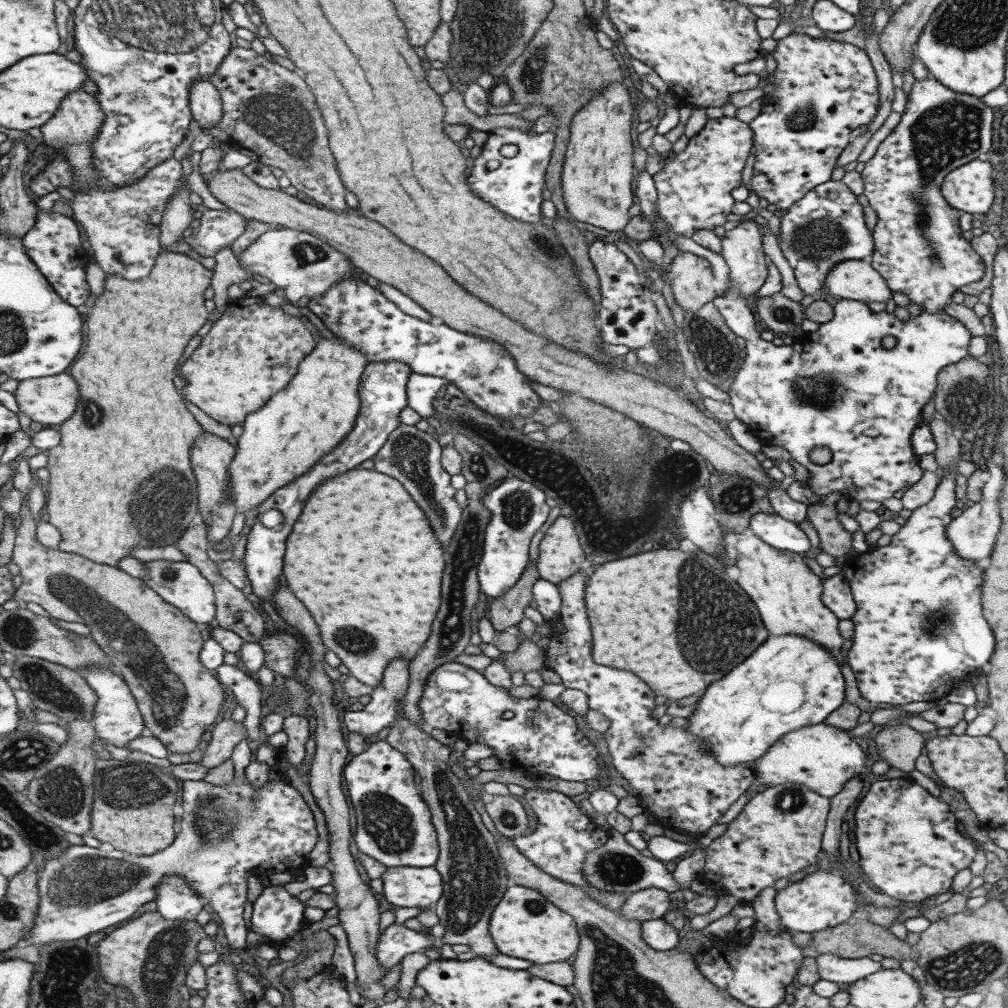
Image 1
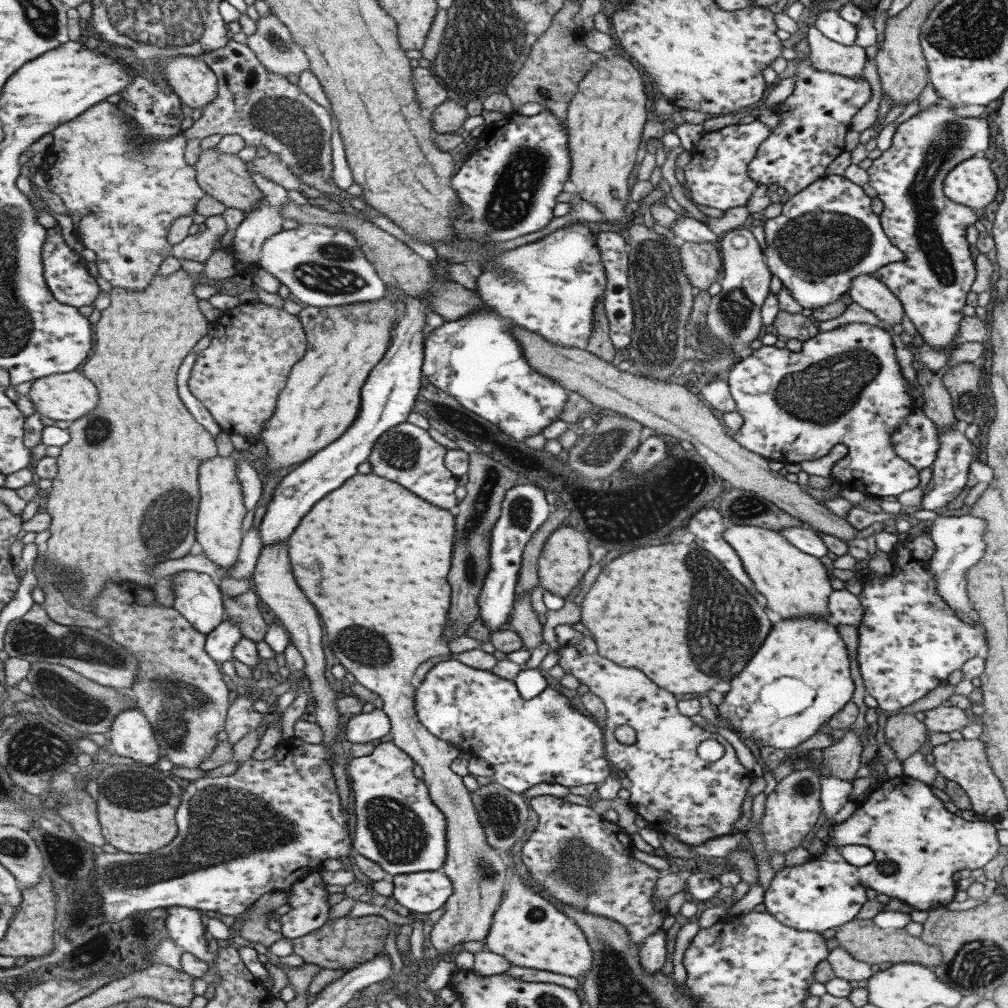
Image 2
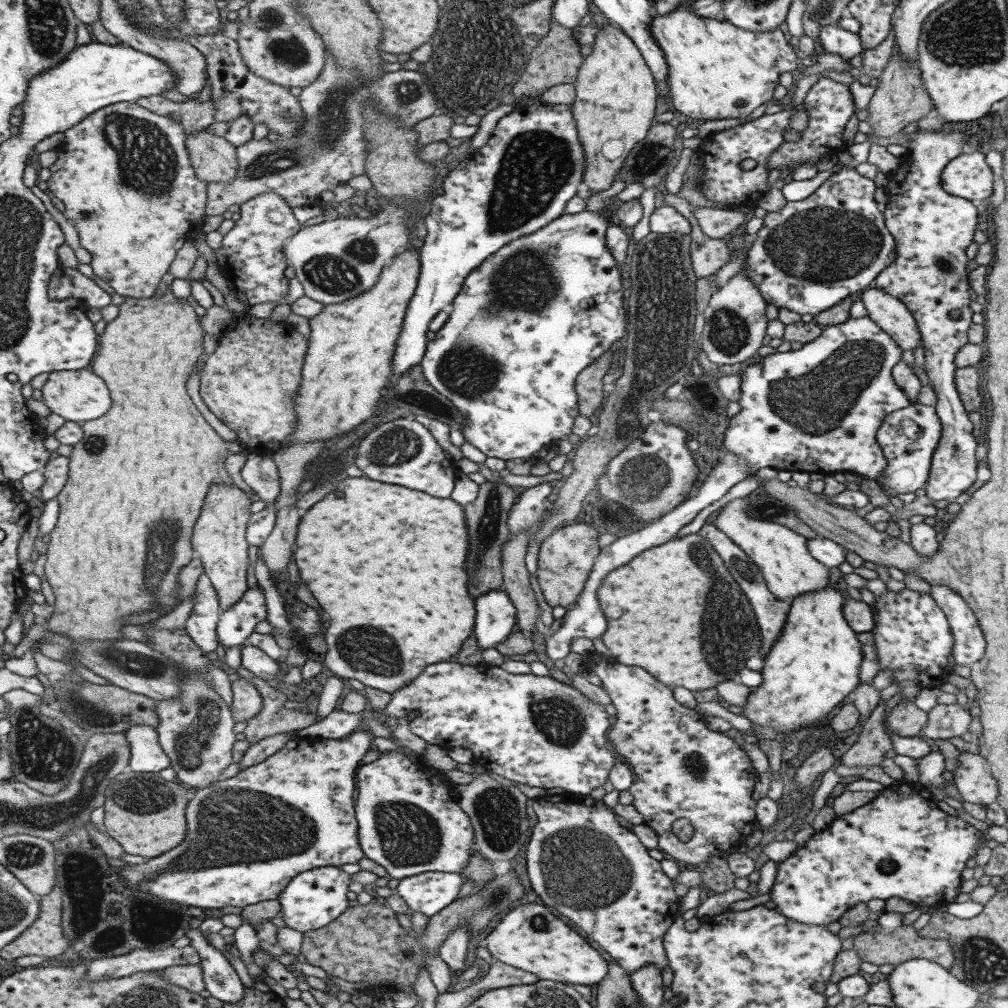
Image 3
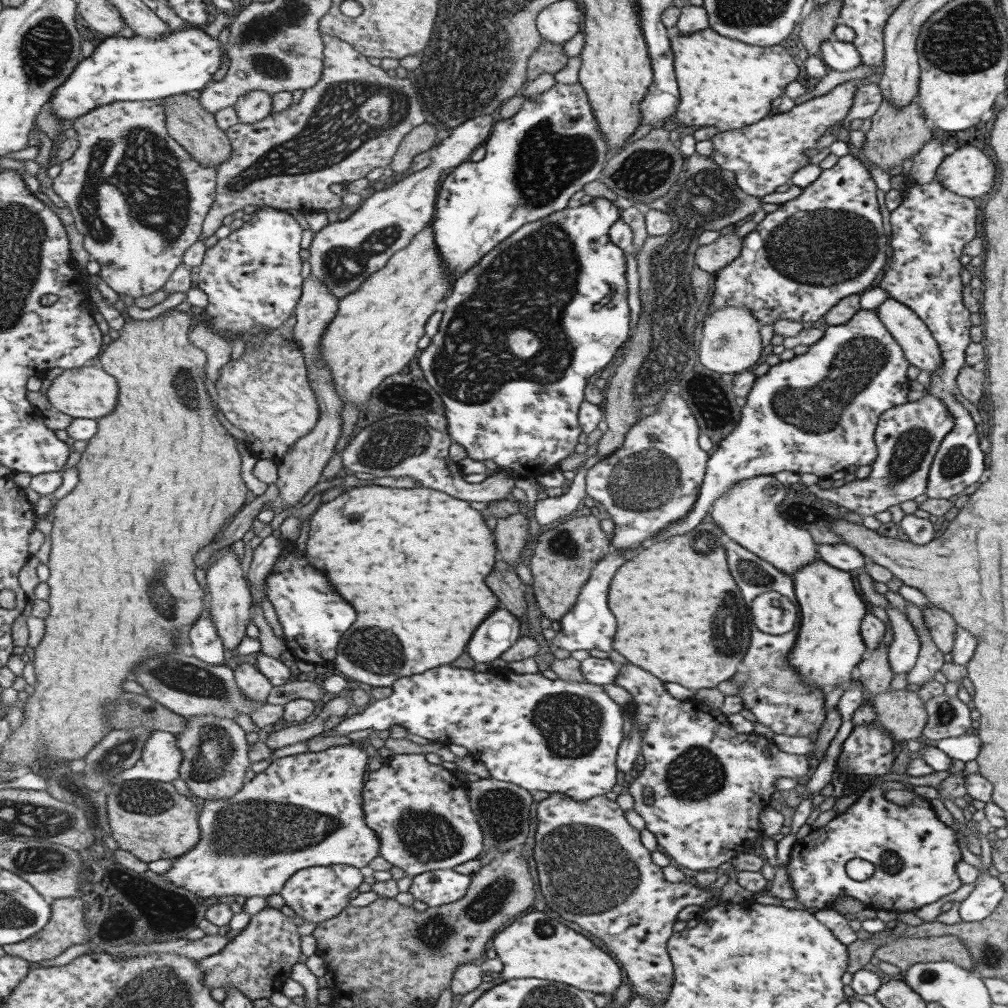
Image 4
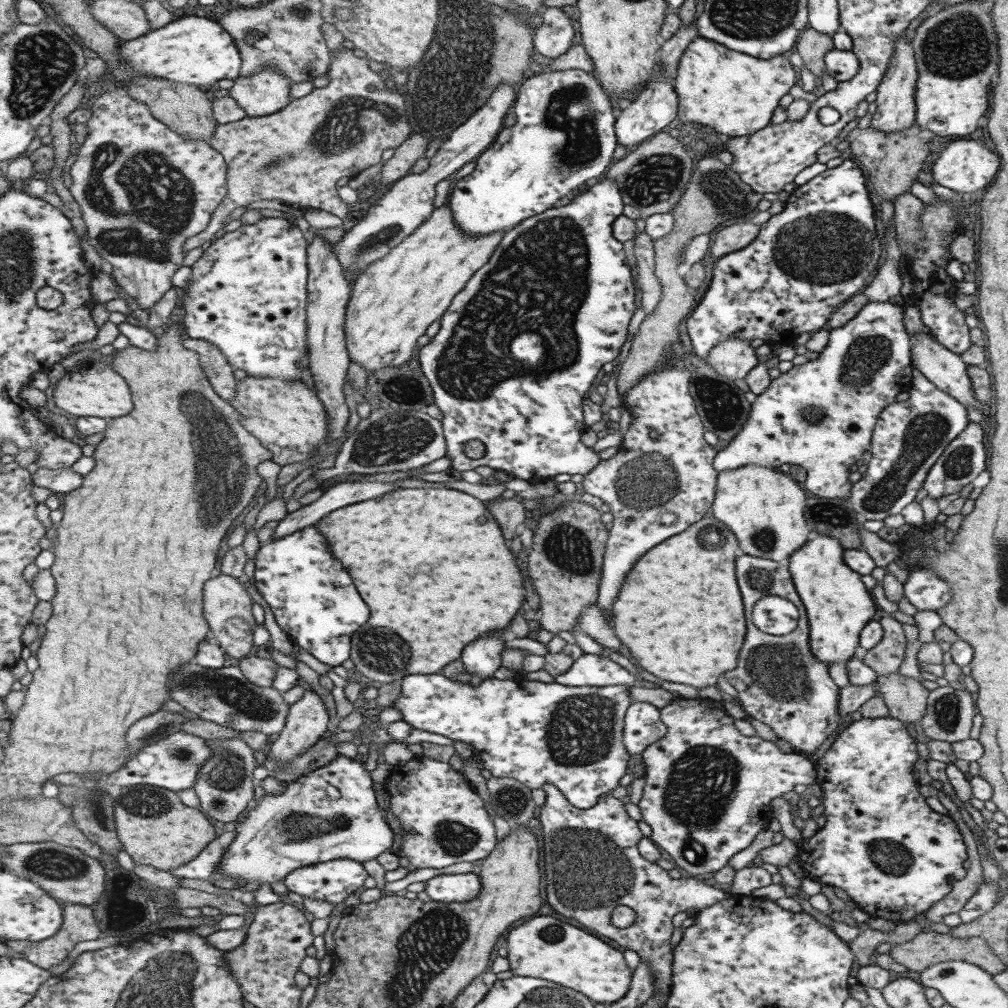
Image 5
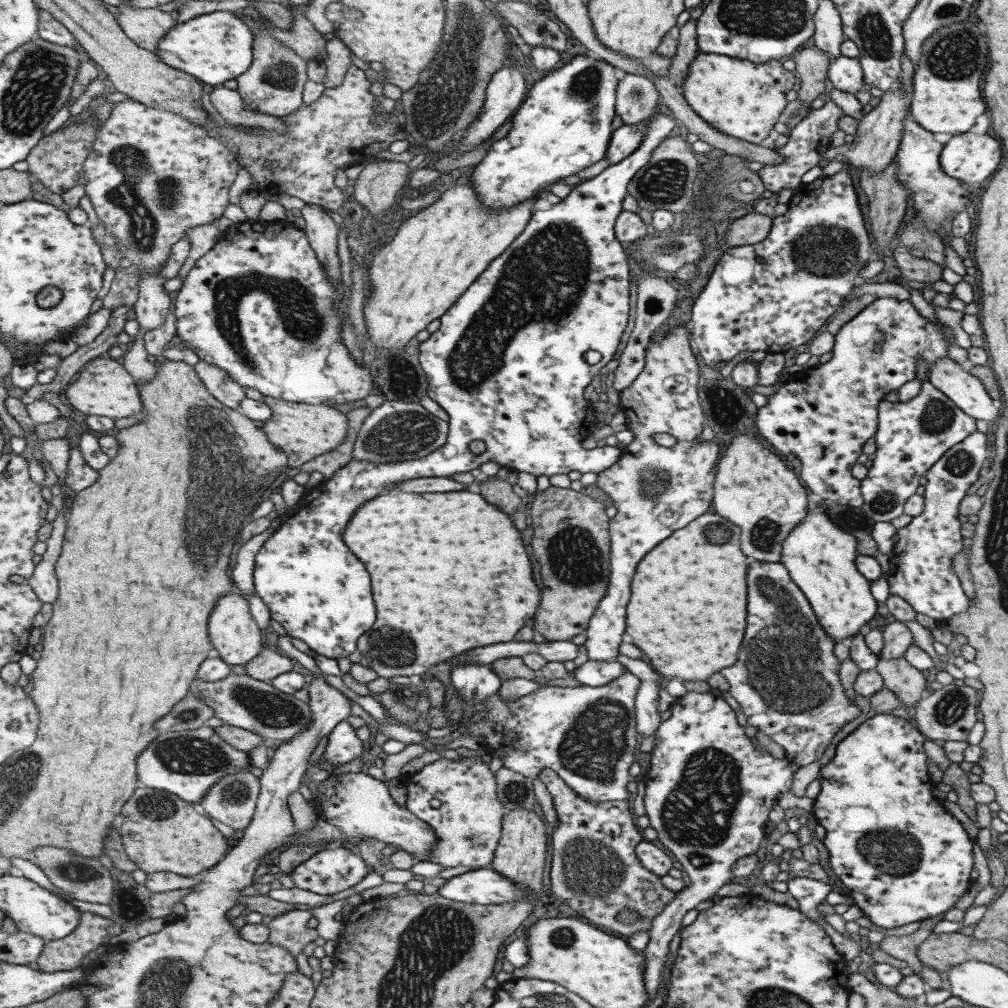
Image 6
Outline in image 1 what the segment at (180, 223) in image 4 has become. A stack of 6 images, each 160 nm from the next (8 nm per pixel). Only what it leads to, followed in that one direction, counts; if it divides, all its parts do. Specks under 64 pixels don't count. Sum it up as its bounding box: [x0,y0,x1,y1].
[40,91,189,280]

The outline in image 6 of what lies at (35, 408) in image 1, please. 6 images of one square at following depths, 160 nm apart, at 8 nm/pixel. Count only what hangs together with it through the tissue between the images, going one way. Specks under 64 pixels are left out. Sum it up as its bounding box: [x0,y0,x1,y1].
[63,357,143,419]

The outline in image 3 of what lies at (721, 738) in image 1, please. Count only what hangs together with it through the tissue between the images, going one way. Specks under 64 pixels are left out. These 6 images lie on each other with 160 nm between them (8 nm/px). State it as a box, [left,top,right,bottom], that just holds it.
[741,586,861,735]

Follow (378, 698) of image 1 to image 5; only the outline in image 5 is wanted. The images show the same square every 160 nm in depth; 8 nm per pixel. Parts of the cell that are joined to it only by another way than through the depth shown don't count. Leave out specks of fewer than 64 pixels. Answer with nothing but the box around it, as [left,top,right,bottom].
[218,755,393,885]

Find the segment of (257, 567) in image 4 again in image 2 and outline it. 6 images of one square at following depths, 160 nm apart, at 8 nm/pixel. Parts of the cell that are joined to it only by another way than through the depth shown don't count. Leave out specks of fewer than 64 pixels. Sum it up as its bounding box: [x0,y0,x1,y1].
[205,621,241,663]

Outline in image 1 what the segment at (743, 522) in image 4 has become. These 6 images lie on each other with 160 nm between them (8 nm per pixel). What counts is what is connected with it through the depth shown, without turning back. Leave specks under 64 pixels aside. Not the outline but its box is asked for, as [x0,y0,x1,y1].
[735,530,844,665]

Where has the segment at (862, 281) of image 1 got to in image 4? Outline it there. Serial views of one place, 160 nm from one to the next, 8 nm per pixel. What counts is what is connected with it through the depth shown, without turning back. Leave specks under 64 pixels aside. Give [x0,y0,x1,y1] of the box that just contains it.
[875,297,941,374]

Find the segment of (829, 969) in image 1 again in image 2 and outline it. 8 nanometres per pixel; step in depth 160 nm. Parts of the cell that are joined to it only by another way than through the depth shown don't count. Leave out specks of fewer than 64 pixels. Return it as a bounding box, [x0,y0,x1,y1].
[825,947,872,982]

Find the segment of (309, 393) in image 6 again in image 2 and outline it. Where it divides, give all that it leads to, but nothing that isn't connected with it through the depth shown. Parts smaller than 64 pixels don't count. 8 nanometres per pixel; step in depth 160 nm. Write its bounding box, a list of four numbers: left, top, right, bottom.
[229,174,288,276]

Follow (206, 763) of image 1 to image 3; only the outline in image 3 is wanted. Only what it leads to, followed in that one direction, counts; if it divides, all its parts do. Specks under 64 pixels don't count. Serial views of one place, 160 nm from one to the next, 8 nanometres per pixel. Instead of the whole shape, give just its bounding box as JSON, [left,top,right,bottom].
[231,676,261,720]

